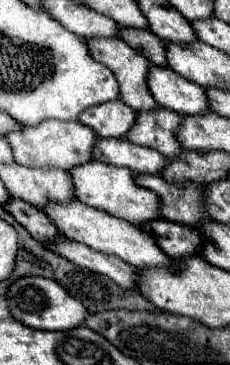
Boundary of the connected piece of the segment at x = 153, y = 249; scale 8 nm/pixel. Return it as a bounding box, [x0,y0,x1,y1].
[42,201,170,267]

